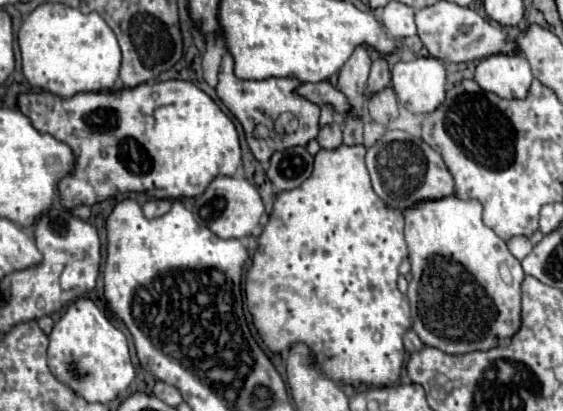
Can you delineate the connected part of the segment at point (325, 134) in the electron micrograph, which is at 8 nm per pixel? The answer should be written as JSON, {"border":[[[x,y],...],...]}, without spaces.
{"border":[[[332,122],[330,126],[324,126],[316,140],[324,150],[336,150],[342,144],[342,126],[338,122]]]}

